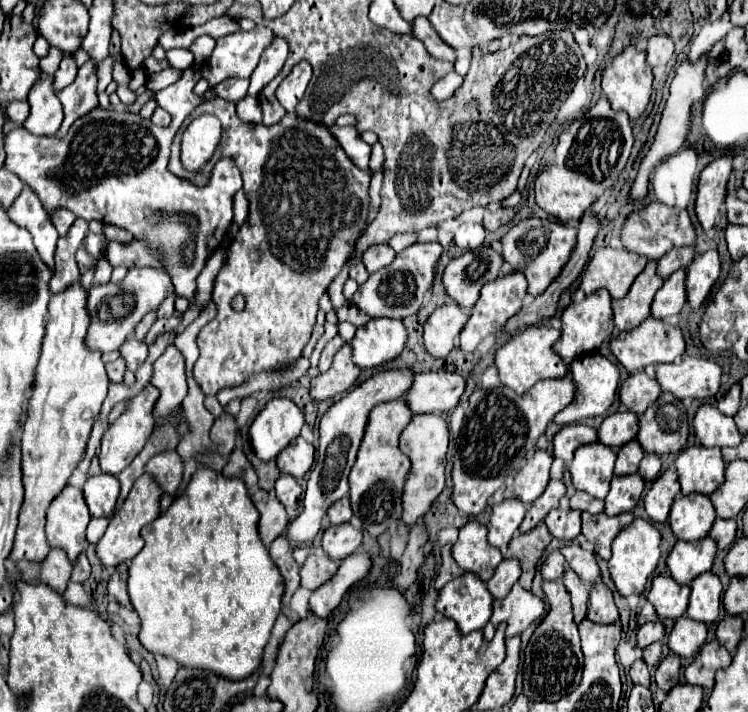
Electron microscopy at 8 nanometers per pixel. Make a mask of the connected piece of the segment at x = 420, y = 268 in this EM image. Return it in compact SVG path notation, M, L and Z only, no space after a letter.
M438 242L412 244L410 248L402 250L400 254L396 254L396 260L390 266L370 274L368 282L356 290L352 298L354 306L368 316L388 316L398 320L416 314L422 308L424 294L432 288L440 254L442 254L442 246Z

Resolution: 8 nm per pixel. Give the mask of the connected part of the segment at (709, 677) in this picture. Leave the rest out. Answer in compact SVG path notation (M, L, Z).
M718 640L706 642L702 650L696 654L694 662L684 670L684 678L688 684L696 684L702 688L712 688L714 686L714 672L718 668L730 666L732 656L730 652L718 644Z

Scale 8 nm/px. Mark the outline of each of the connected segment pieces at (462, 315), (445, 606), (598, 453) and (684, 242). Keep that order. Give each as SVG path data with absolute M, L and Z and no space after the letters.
M448 302L436 308L424 324L424 346L434 358L444 358L452 348L454 340L464 328L470 312L460 308L456 302Z
M472 572L448 582L438 596L436 608L440 614L458 622L460 632L482 630L492 616L494 596L488 592L486 584Z
M600 440L580 446L574 452L574 460L570 466L576 490L588 492L604 500L610 488L610 480L614 476L614 462L616 462L614 448L602 444Z
M650 202L630 214L630 218L626 220L624 230L622 230L622 244L626 250L642 254L648 260L660 260L672 248L694 246L696 230L694 230L694 224L686 210L678 210L678 208L660 204L660 202Z

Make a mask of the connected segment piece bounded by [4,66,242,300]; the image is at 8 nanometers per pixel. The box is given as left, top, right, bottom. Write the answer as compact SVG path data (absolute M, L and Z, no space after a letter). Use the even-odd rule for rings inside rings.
M192 66L192 68L184 70L184 74L178 82L174 82L174 84L156 93L155 100L158 106L166 110L172 117L170 126L166 126L166 128L154 126L152 122L144 120L140 114L132 114L132 112L124 112L124 110L120 110L120 114L116 114L118 110L112 110L112 108L108 108L108 110L96 108L96 110L88 112L86 116L78 118L72 124L72 128L64 140L46 138L46 136L32 136L26 128L16 128L16 130L8 132L4 138L4 150L6 150L4 168L14 172L24 184L28 184L36 192L36 196L40 198L48 216L52 216L58 208L66 208L66 210L74 212L76 216L84 218L86 222L100 220L104 224L116 224L116 226L130 230L138 238L146 238L154 246L162 246L166 250L164 262L166 262L168 274L176 286L176 294L182 298L188 298L188 300L190 300L192 292L196 292L196 278L202 272L202 268L206 266L208 256L218 248L218 244L222 242L224 234L228 232L228 228L232 224L234 194L242 188L242 176L240 176L240 170L236 168L232 158L220 158L212 168L208 184L204 184L204 186L196 186L186 178L178 178L172 172L168 172L168 168L166 168L168 158L170 158L170 144L176 136L176 130L184 122L184 118L190 116L196 106L218 98L214 88L210 88L204 96L198 96L194 92L194 86L198 84L200 78L202 78L200 68ZM156 210L172 212L172 216L170 218L168 216L158 218L158 216L154 216ZM180 210L192 212L200 220L200 230L196 236L196 260L194 260L194 266L190 266L190 268L180 266L180 256L178 256L180 218L176 216L176 212L180 212Z

